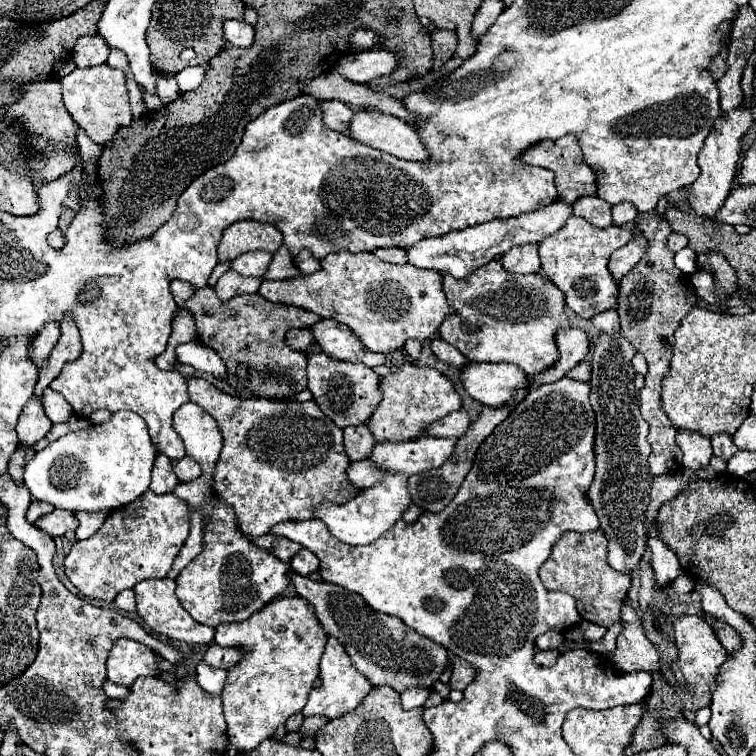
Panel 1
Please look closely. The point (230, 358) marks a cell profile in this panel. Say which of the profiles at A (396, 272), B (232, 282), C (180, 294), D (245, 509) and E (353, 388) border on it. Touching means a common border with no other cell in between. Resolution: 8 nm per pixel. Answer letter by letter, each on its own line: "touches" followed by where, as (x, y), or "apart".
A: touches (289, 305)
B: touches (231, 297)
C: touches (188, 298)
D: touches (274, 399)
E: touches (306, 368)

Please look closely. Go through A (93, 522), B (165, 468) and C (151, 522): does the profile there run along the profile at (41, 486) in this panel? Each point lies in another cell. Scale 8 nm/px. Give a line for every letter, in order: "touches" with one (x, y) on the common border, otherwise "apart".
A: touches (90, 511)
B: touches (151, 471)
C: touches (128, 503)

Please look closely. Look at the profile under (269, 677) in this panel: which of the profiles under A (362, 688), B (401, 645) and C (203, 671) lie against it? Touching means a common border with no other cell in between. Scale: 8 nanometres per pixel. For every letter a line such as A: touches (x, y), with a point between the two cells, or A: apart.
A: touches (321, 655)
B: touches (313, 612)
C: touches (225, 683)

